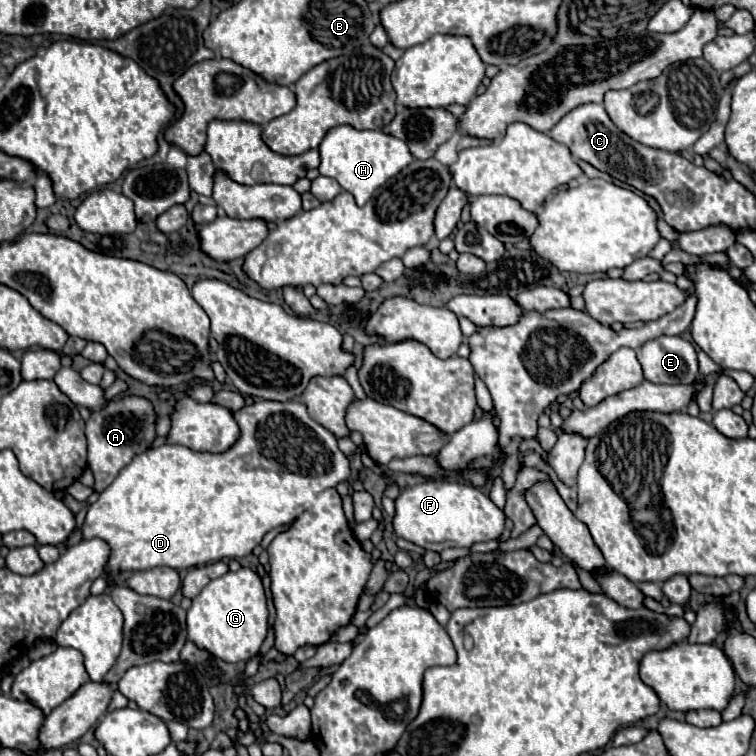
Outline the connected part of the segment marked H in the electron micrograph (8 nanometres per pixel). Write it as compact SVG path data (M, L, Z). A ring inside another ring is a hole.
M338 125L330 129L324 135L318 151L320 175L336 179L342 189L354 195L358 205L364 205L380 185L398 175L412 161L412 153L410 149L406 149L404 141L398 141L396 137L390 137L382 131L358 131L350 125Z

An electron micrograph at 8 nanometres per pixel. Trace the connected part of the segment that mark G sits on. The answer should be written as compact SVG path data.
M242 567L240 571L228 571L222 577L212 579L198 597L192 599L192 607L188 609L188 639L196 643L202 649L208 649L216 659L238 663L248 661L260 651L260 645L266 637L268 627L268 607L266 607L266 595L260 577L252 571Z

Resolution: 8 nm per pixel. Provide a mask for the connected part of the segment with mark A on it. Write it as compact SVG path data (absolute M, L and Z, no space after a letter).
M126 395L118 401L110 401L102 411L92 411L86 421L86 439L88 439L88 467L94 473L94 489L100 493L110 485L118 471L130 463L134 453L144 453L154 441L154 411L150 401Z

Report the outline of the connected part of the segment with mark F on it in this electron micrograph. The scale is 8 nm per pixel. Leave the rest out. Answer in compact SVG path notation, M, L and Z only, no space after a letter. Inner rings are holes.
M422 481L412 487L404 487L394 505L394 533L422 549L436 553L448 547L468 547L478 541L498 539L504 531L504 511L500 511L488 495L468 483Z

